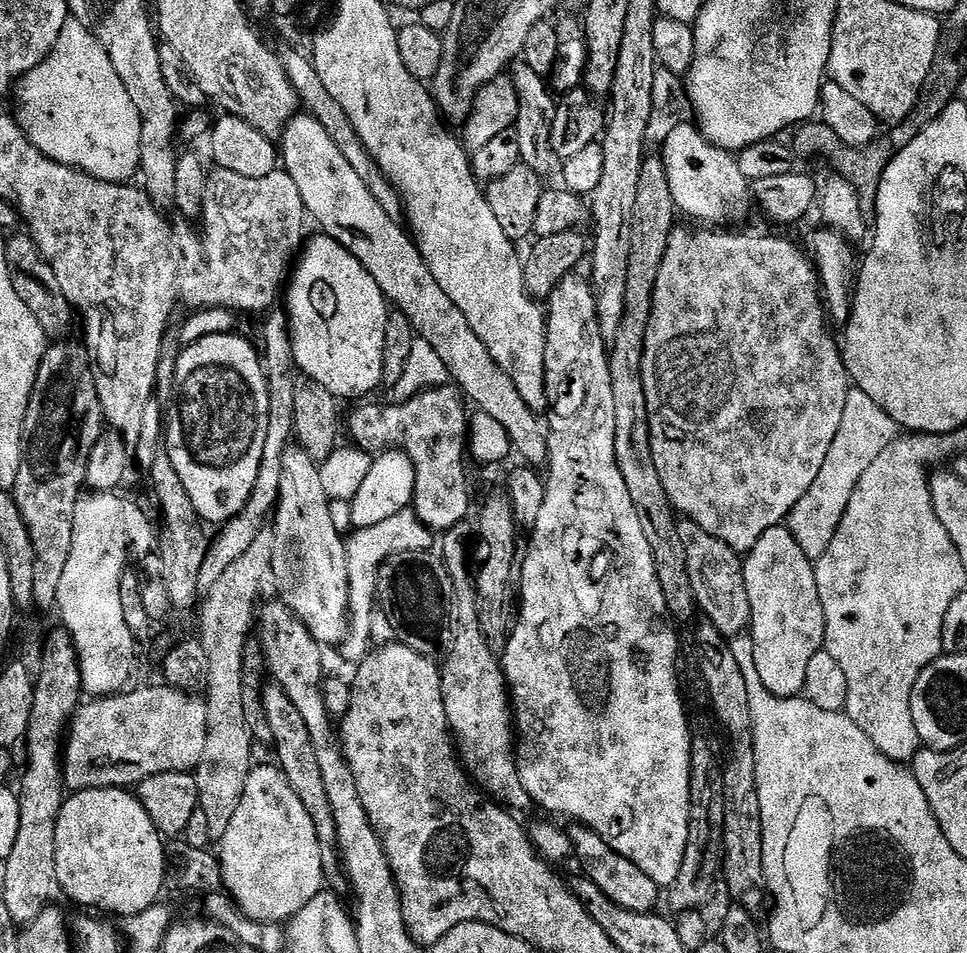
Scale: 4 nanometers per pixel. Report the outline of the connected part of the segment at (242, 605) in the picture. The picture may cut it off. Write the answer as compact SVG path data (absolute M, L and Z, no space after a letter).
M271 531L261 532L250 550L246 550L246 554L242 554L242 558L238 558L238 562L234 562L230 570L226 570L226 574L207 593L199 609L201 612L198 636L210 658L210 678L206 689L206 750L202 754L202 762L194 769L194 775L200 795L199 811L206 814L206 822L210 822L210 834L216 842L223 838L230 827L234 810L238 810L238 802L242 802L242 790L246 790L246 778L250 778L254 767L254 741L248 732L242 706L243 658L245 648L250 644L248 635L251 632L253 635L254 632L254 621L261 603L260 595L263 594L268 580L270 584L273 579L275 545L276 537Z

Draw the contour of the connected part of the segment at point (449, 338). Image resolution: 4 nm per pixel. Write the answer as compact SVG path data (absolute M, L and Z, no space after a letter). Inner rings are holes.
M307 114L293 116L290 123L284 127L282 168L290 174L290 178L294 178L294 186L298 186L298 194L302 194L304 211L311 219L313 216L320 223L319 231L337 240L343 248L350 250L350 254L354 254L354 258L362 262L362 266L374 278L374 282L378 282L384 299L389 305L395 311L401 312L412 323L412 329L415 330L419 339L430 342L430 346L434 346L435 352L441 356L446 366L451 383L459 388L471 403L473 400L479 411L490 414L490 418L494 418L503 426L506 434L510 434L510 442L515 455L517 457L520 455L524 459L521 461L532 466L547 465L549 463L549 433L541 417L532 412L526 406L526 402L522 402L522 396L518 394L514 382L510 382L510 374L503 372L498 362L490 358L490 350L486 350L482 338L478 338L478 334L470 330L470 322L466 322L466 314L462 314L462 310L458 310L458 306L454 306L454 302L446 298L446 290L442 290L442 286L438 286L438 278L430 274L430 266L426 266L409 229L401 221L390 218L390 214L386 214L386 210L378 206L378 198L370 194L370 186L366 186L366 182L358 178L358 173L350 166L350 162L346 162L345 155L342 154L342 150L338 150L334 138L326 134L322 122L318 122L313 116Z

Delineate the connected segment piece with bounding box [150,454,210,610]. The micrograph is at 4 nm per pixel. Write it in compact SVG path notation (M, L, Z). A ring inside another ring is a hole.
M162 454L156 459L150 479L152 488L156 491L156 500L160 503L160 516L164 519L158 555L164 562L164 580L170 590L172 607L176 610L192 607L195 609L202 596L200 575L202 562L206 562L206 554L210 547L210 532L209 536L207 532L209 529L194 510L194 502L190 502L190 494L186 494L186 486L182 486L182 478L178 478L178 470L172 465L168 454Z

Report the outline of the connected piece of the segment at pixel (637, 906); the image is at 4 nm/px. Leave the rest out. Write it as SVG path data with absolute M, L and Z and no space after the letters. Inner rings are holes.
M573 823L571 827L567 829L567 834L572 843L574 860L580 863L580 868L584 871L581 873L592 880L594 886L598 886L598 890L602 890L602 894L610 898L610 902L631 912L651 913L655 909L652 907L660 900L661 885L655 884L646 874L642 874L642 870L638 870L638 866L634 866L630 858L622 858L622 854L615 852L607 840L600 837L594 829L577 823Z

